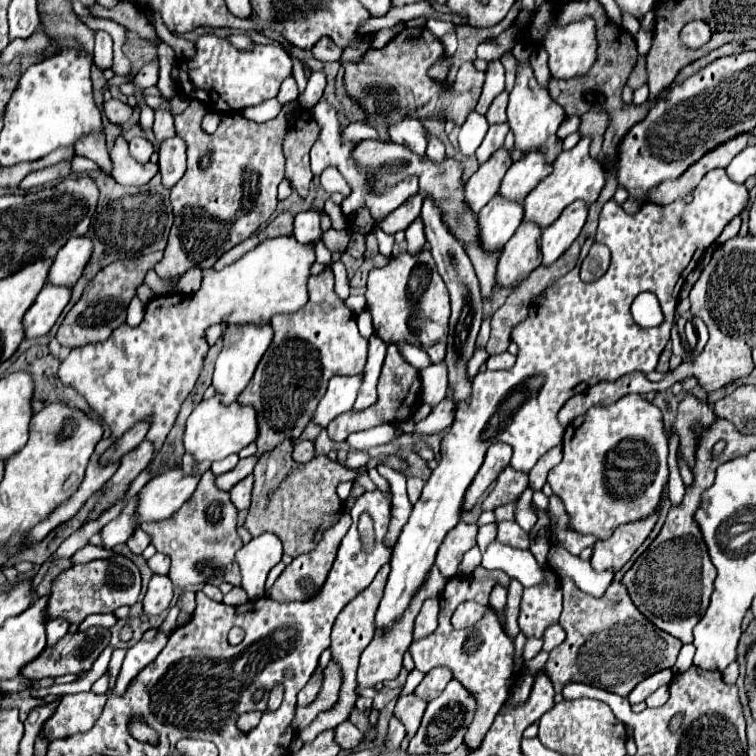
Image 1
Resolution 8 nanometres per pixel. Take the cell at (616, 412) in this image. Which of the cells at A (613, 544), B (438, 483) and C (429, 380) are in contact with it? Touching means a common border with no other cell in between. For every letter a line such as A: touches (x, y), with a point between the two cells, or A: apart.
A: touches (624, 524)
B: touches (563, 435)
C: apart

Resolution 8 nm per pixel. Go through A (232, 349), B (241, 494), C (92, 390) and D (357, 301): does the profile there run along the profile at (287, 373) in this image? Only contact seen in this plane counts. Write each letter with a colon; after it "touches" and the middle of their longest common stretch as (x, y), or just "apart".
A: touches (259, 361)
B: touches (240, 480)
C: touches (301, 307)
D: touches (348, 308)

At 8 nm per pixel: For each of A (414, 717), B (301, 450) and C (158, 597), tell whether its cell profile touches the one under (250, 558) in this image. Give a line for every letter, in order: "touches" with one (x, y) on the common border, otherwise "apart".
A: apart
B: apart
C: apart

